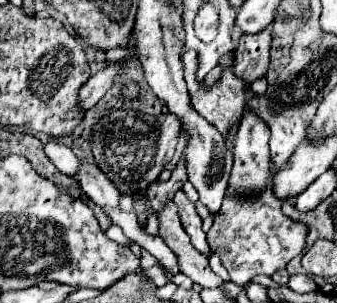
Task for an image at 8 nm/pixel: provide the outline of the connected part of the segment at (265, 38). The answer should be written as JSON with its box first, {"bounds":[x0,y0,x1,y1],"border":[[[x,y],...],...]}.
{"bounds":[235,23,273,81],"border":[[[273,23],[255,35],[241,35],[235,49],[235,75],[241,81],[255,81],[265,77],[271,63],[271,31]]]}

